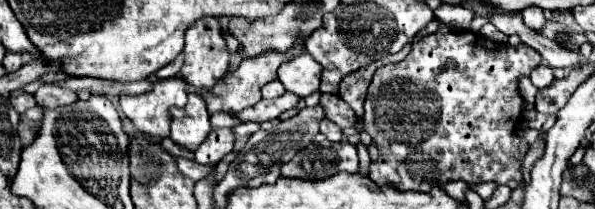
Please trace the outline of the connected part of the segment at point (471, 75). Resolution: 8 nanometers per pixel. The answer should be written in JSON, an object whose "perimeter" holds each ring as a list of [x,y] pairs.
{"perimeter":[[[440,25],[436,33],[424,35],[420,41],[416,41],[412,45],[412,51],[406,55],[404,61],[378,67],[376,73],[374,73],[374,79],[372,79],[372,83],[368,87],[368,97],[366,97],[366,103],[364,103],[366,113],[364,113],[362,121],[364,121],[364,131],[372,137],[372,141],[378,147],[378,153],[380,153],[380,157],[374,163],[370,163],[368,177],[374,183],[380,183],[380,185],[396,185],[398,189],[414,189],[414,191],[430,191],[432,185],[444,185],[450,179],[464,179],[466,183],[494,181],[494,183],[506,185],[510,189],[524,187],[522,161],[524,161],[524,155],[528,151],[528,143],[526,143],[526,139],[522,139],[516,133],[518,125],[522,121],[522,105],[524,105],[524,99],[522,99],[522,95],[518,91],[518,83],[520,83],[522,77],[528,77],[530,71],[534,71],[540,65],[540,61],[542,61],[540,53],[534,51],[532,47],[524,45],[524,43],[520,43],[516,47],[512,47],[510,43],[494,43],[494,41],[482,37],[480,33],[460,31],[460,29],[452,29],[448,25]]]}

